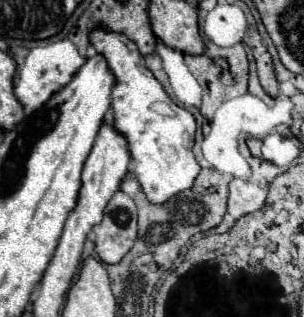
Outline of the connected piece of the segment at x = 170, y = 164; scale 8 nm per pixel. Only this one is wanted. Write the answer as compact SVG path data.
M99 27L99 31L91 31L91 45L107 59L109 71L115 75L115 87L111 91L113 123L129 141L129 153L137 163L133 169L135 179L151 203L165 203L169 197L189 189L201 171L191 153L195 119L185 107L171 101L161 83L145 67L135 43L125 35L115 35L115 31L103 31Z

